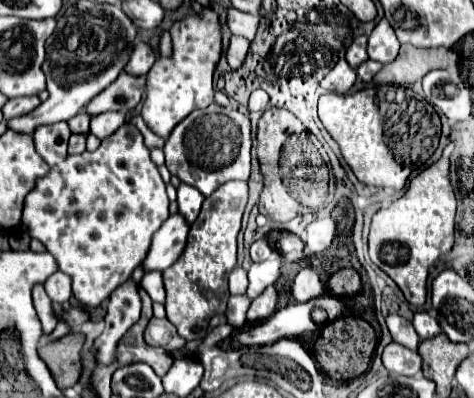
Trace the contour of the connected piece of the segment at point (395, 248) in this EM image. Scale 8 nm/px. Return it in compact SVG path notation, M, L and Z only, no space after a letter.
M443 153L439 161L411 179L411 185L401 199L373 215L369 231L369 257L397 283L405 299L415 307L425 303L429 265L453 247L455 207L457 201L449 181L449 155Z

